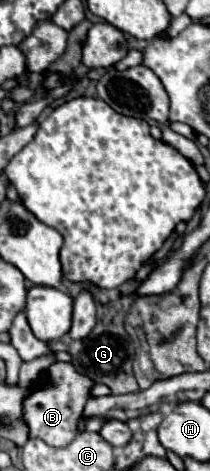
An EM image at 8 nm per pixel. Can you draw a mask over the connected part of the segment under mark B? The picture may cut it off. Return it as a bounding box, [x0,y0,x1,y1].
[24,362,92,446]

